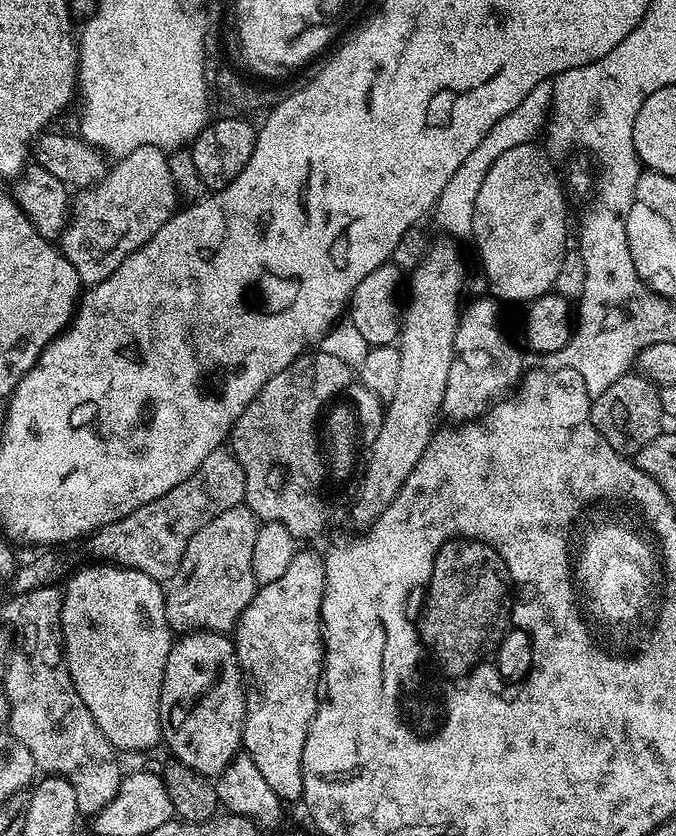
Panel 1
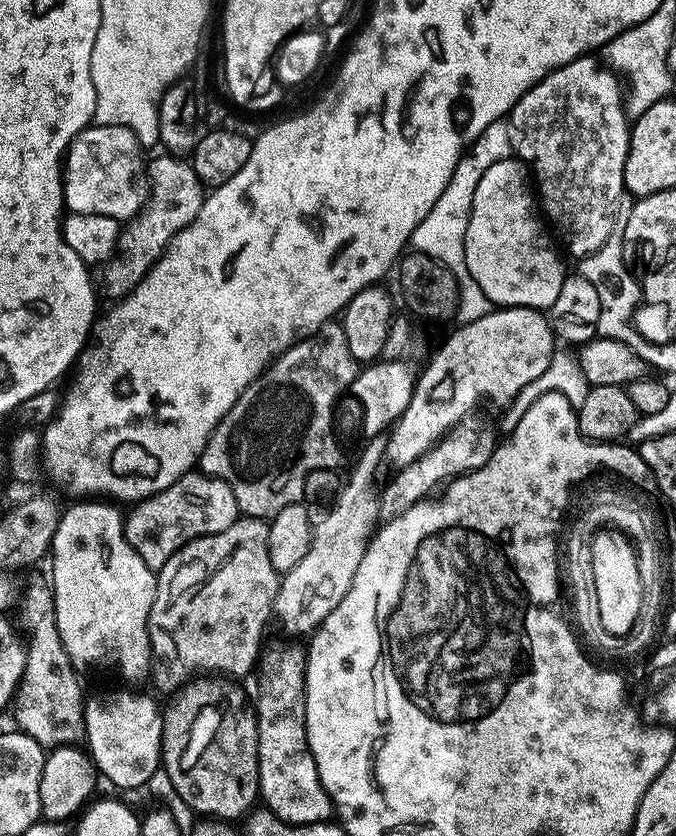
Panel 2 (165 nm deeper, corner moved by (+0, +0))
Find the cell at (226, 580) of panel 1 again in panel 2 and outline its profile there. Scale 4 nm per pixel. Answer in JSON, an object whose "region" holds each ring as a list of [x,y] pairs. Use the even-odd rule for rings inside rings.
{"region":[[[244,516],[236,520],[230,526],[226,526],[226,530],[222,530],[218,534],[210,534],[209,536],[200,536],[196,540],[190,541],[186,546],[182,546],[173,556],[166,561],[160,569],[156,577],[156,601],[152,607],[152,613],[148,619],[148,637],[150,638],[150,646],[152,647],[153,663],[151,675],[156,676],[156,684],[162,691],[172,694],[181,686],[188,683],[197,675],[198,670],[205,670],[210,674],[223,674],[228,678],[240,678],[236,676],[244,676],[248,671],[255,669],[258,664],[258,657],[262,652],[262,643],[260,639],[264,636],[264,627],[271,621],[274,616],[276,606],[276,595],[280,589],[281,573],[274,570],[274,566],[270,566],[270,550],[268,549],[268,526],[263,519],[254,516]]]}

